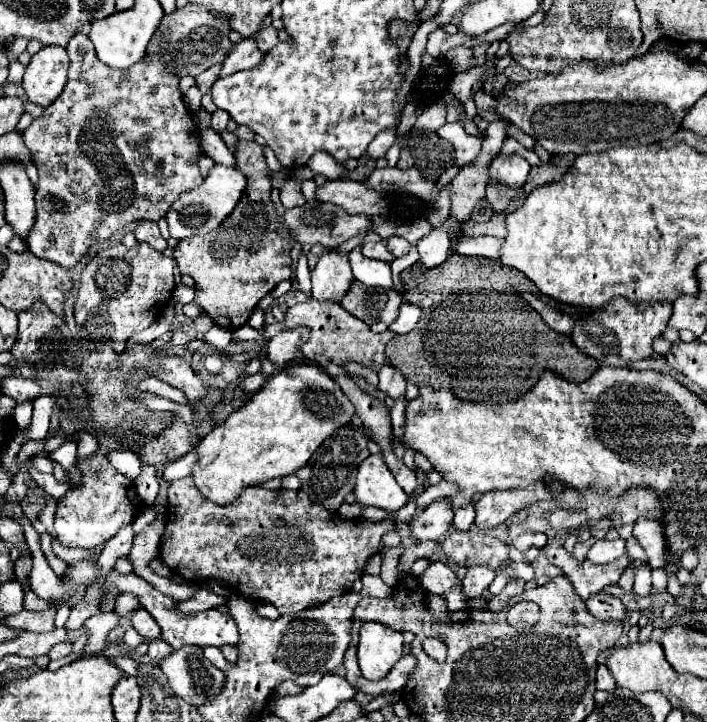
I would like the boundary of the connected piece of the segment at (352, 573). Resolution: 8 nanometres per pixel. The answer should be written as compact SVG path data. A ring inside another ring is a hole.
M191 477L171 481L167 527L161 537L159 557L167 567L185 581L221 579L235 589L235 593L251 601L267 601L277 607L281 615L301 613L313 603L325 603L331 597L349 593L355 579L363 575L365 563L371 555L381 551L381 537L395 529L393 519L371 523L367 519L343 519L339 513L325 509L311 501L301 489L269 491L265 487L247 487L231 505L215 505L205 499Z

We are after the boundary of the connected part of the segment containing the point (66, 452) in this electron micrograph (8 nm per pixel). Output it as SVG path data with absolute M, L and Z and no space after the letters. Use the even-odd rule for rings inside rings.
M65 442L54 453L50 453L49 457L59 463L66 472L69 472L77 461L77 443Z

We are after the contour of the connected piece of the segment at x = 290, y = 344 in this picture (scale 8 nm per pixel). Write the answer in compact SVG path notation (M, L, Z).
M295 327L295 329L279 331L267 345L267 359L271 363L293 361L295 353L301 349L305 339L309 339L309 329L307 327Z

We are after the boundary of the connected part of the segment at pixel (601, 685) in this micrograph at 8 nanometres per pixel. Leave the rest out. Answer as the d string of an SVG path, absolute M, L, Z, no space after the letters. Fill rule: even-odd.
M599 665L599 669L597 669L597 689L601 689L601 691L615 689L615 679L611 677L611 673L607 671L605 665Z

